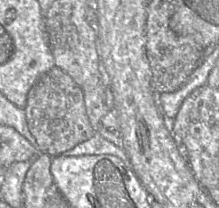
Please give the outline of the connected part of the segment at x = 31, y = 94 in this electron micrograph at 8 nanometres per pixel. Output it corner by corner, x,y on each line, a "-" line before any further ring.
57,66
37,79
28,92
24,110
28,129
37,142
39,153
50,157
61,155
95,134
86,114
82,89

